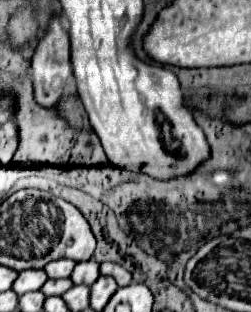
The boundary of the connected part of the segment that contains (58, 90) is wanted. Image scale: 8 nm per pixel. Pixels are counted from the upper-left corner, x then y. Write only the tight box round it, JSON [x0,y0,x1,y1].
[31,19,73,107]

